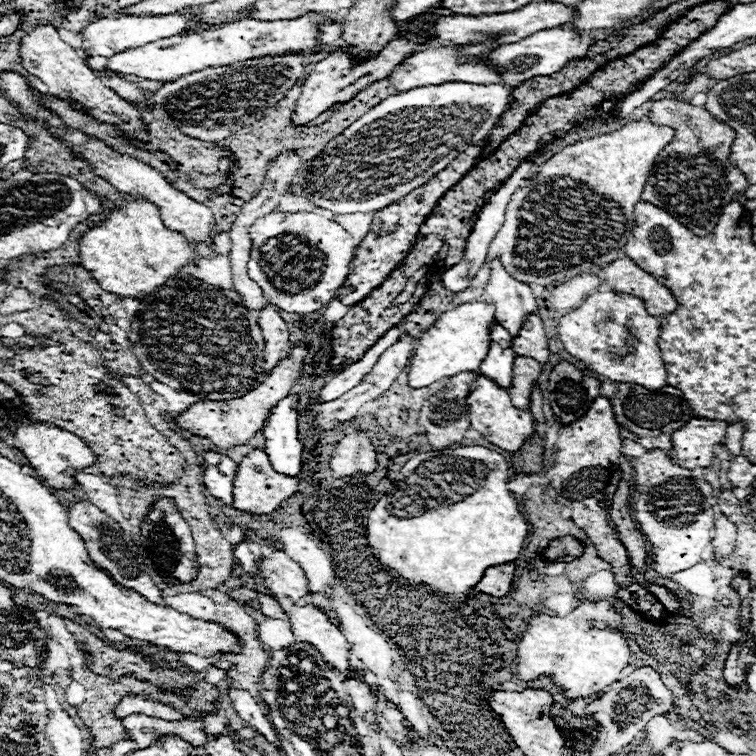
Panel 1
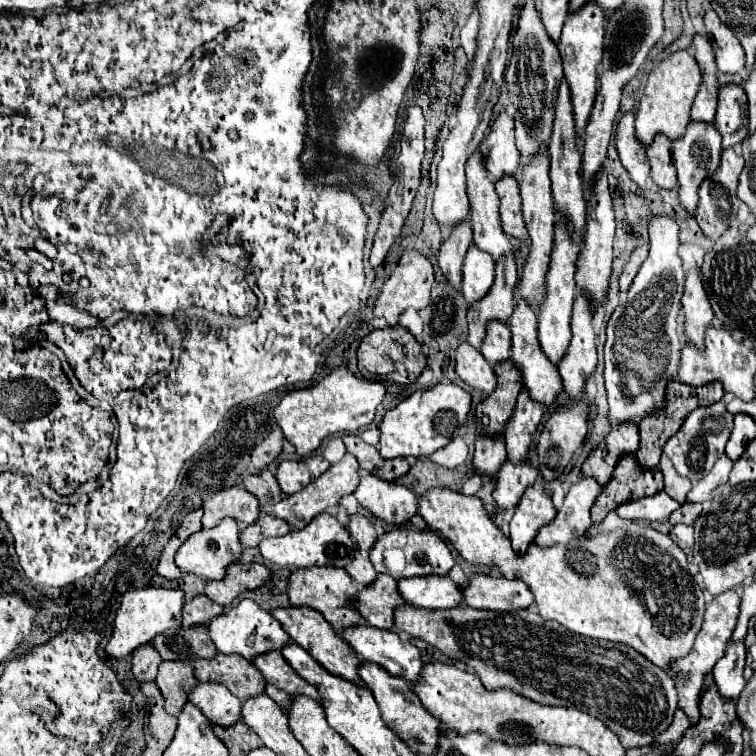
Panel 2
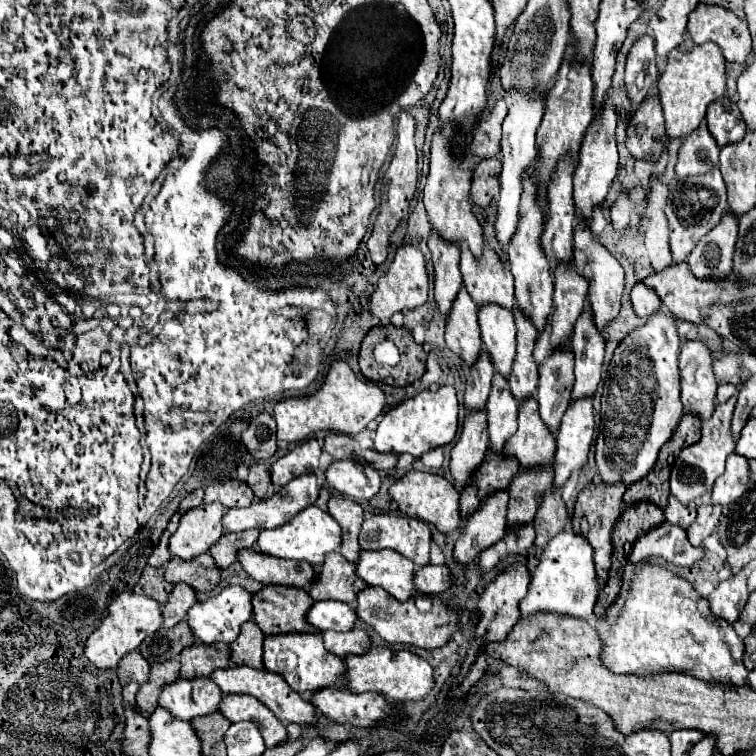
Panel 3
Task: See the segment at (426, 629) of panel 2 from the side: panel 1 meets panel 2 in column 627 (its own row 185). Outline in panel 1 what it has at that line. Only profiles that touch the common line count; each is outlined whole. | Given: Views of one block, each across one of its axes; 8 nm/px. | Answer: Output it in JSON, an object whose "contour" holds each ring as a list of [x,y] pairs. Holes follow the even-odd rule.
{"contour":[[[668,98],[656,100],[648,112],[648,118],[652,124],[674,128],[676,136],[672,144],[658,154],[654,170],[644,186],[642,200],[664,208],[692,234],[704,238],[714,230],[732,196],[748,188],[746,176],[728,160],[734,132],[726,124],[716,122],[708,110]]]}

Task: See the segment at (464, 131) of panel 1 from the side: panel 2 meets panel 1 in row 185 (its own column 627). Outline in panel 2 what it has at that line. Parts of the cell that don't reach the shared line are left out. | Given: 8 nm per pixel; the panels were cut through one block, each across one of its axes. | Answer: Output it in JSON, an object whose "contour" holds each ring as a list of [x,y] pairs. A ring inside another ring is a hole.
{"contour":[[[672,218],[650,220],[650,254],[640,266],[626,300],[612,312],[604,344],[604,380],[612,426],[632,420],[638,424],[648,412],[664,404],[664,388],[680,368],[680,300],[684,268],[678,256],[678,224]]]}

